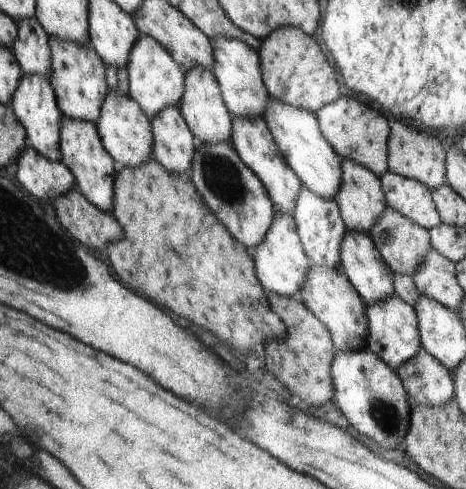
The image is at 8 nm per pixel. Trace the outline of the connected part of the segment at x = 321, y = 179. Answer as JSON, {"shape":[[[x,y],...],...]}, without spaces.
{"shape":[[[273,98],[267,102],[262,113],[266,123],[271,123],[271,131],[275,131],[275,139],[279,139],[279,147],[283,147],[283,155],[287,155],[295,175],[303,179],[302,185],[322,196],[333,198],[338,193],[342,181],[342,160],[335,147],[322,134],[318,118],[315,113],[305,108],[293,107]]]}

